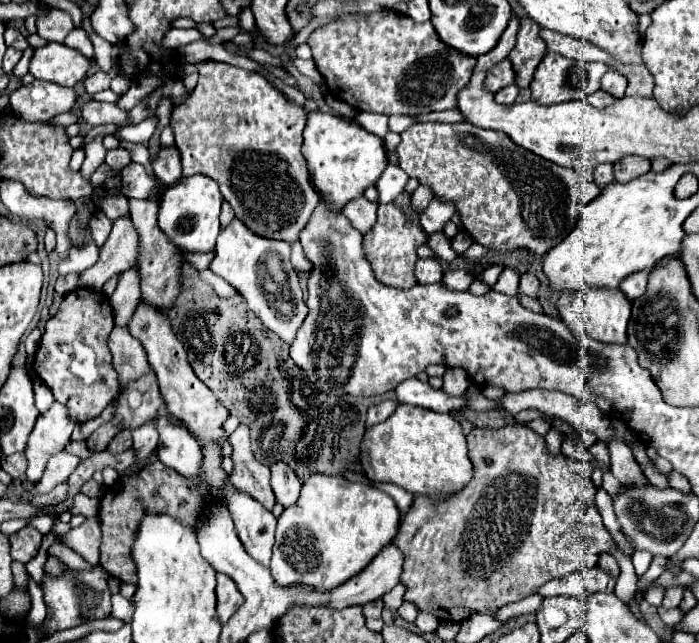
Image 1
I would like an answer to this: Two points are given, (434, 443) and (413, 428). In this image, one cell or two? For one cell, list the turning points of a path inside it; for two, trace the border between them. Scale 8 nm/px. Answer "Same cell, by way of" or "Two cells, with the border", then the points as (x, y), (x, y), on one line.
Same cell, by way of (428, 430)

